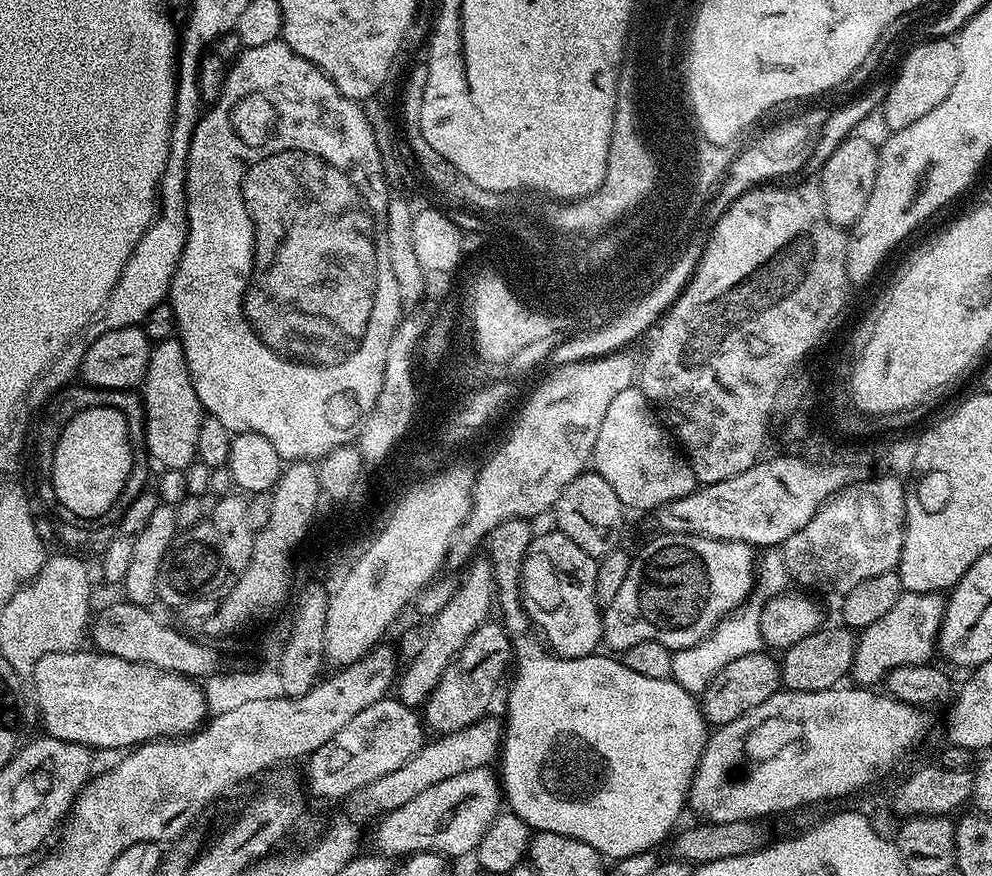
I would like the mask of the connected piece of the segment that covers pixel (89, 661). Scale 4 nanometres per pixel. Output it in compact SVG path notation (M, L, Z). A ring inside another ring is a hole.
M84 651L46 654L46 658L38 658L30 673L30 679L36 683L36 704L40 707L40 716L44 719L43 731L47 735L71 744L83 744L89 750L131 750L165 738L190 736L209 719L204 689L193 677L152 668L149 664L135 664L117 656L108 656L105 652Z

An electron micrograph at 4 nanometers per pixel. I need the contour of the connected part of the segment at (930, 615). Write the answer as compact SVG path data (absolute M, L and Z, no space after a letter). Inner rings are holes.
M901 591L898 602L894 602L894 607L890 609L890 614L886 614L886 618L878 618L878 622L874 622L874 626L866 626L856 636L851 679L856 679L853 681L860 686L876 686L883 681L890 670L894 670L898 666L929 663L933 659L932 652L934 656L938 648L940 627L944 621L945 603L945 597L938 592Z

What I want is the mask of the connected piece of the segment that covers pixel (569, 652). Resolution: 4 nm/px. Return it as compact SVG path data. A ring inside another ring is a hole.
M558 530L533 535L530 546L524 551L524 561L520 571L520 599L524 602L524 611L529 621L544 631L543 639L547 647L557 656L582 658L593 655L596 647L601 647L604 634L601 605L596 602L596 565L597 557L586 554L582 546L574 546Z

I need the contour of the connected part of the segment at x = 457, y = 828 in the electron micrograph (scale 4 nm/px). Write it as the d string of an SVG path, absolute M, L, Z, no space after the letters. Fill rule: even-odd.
M491 767L466 770L462 774L454 774L454 778L446 778L446 782L430 786L430 790L422 790L418 798L410 798L410 802L402 802L402 806L383 813L377 819L380 821L372 832L372 840L376 843L377 853L394 858L404 858L413 852L439 852L448 858L464 856L467 852L469 855L475 853L482 834L486 834L490 822L494 822L501 811L502 785L497 773Z

